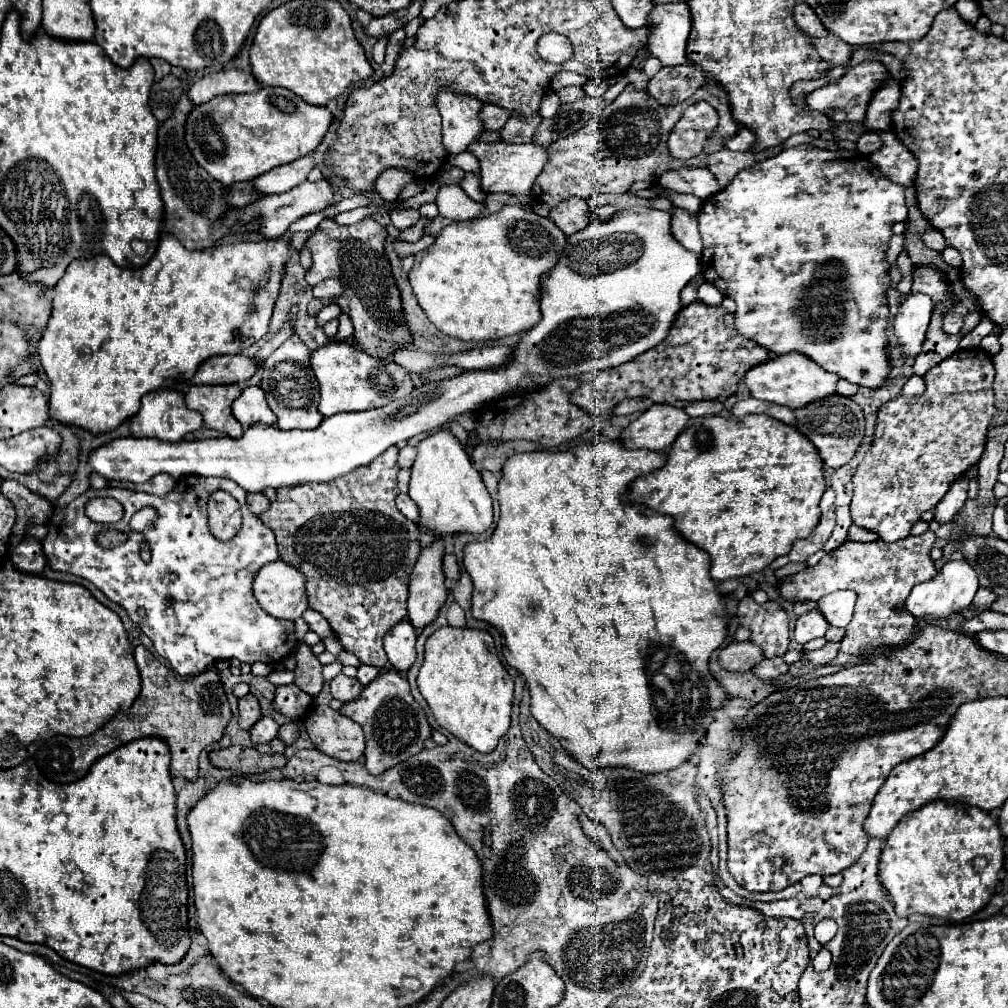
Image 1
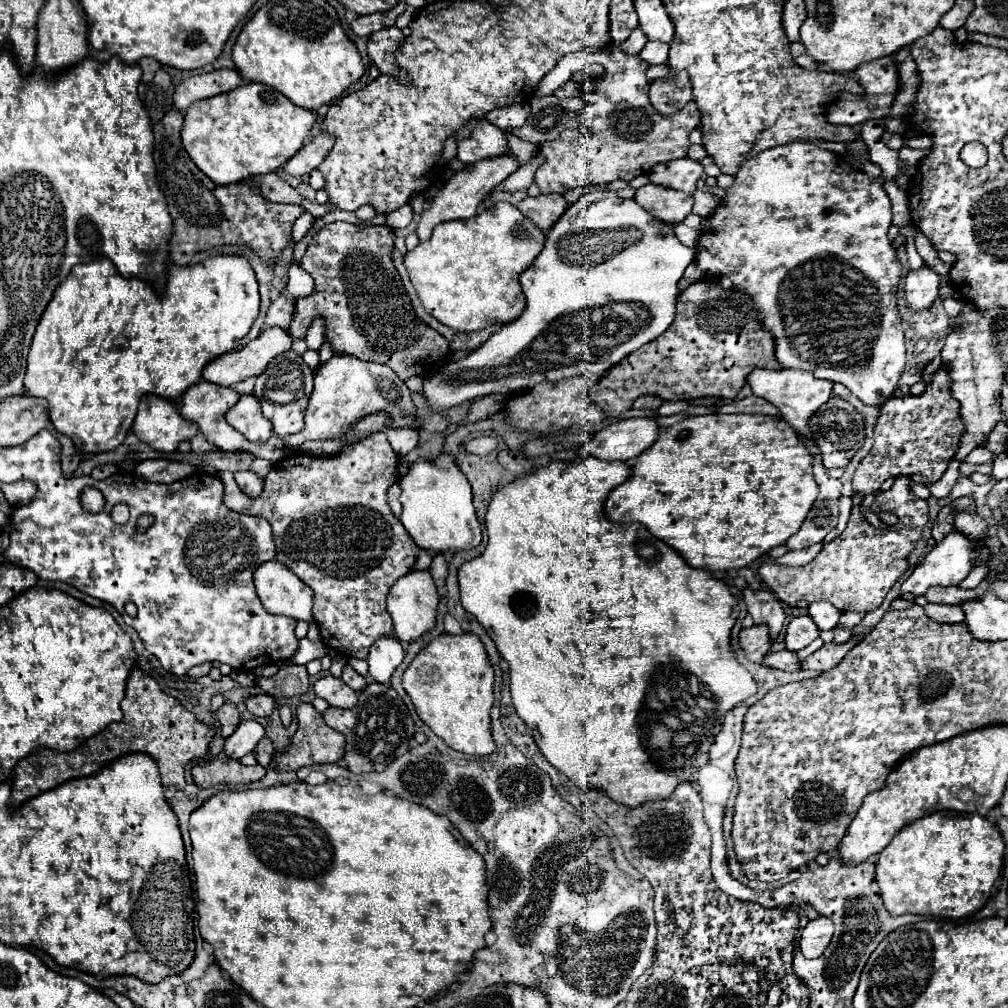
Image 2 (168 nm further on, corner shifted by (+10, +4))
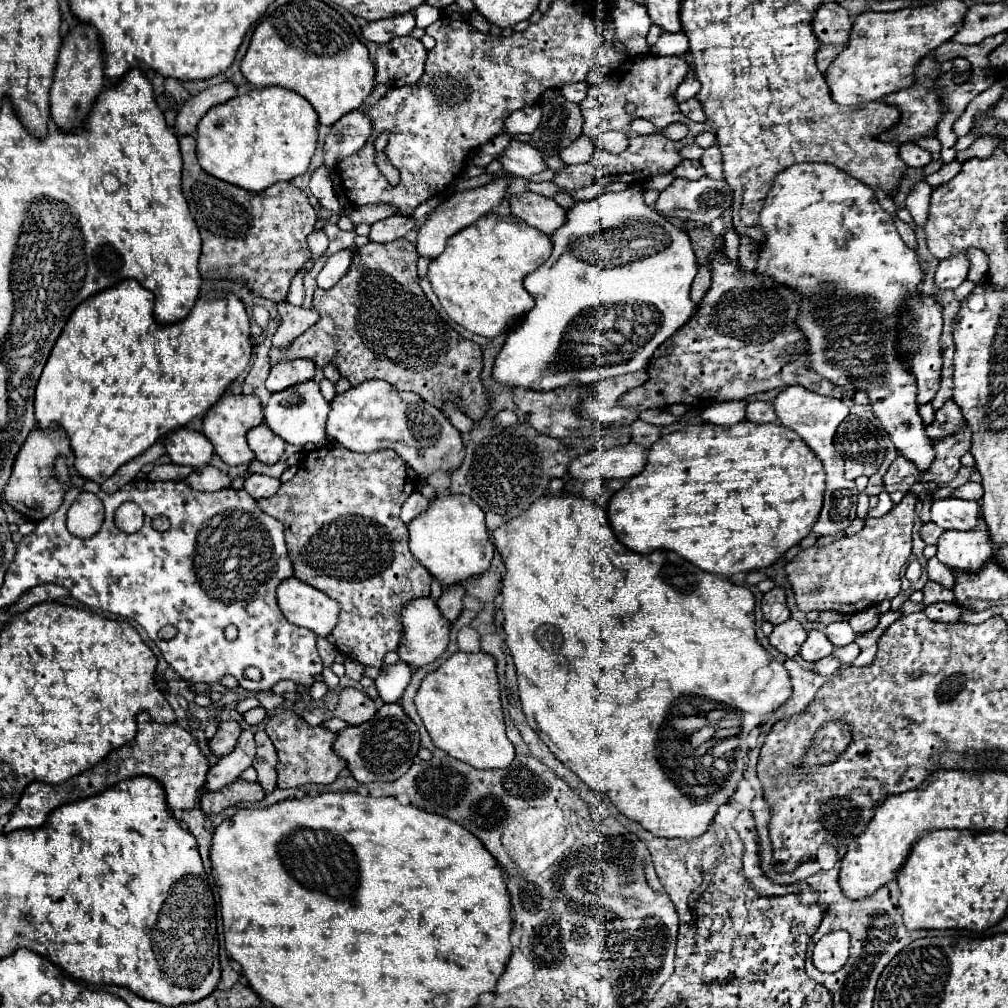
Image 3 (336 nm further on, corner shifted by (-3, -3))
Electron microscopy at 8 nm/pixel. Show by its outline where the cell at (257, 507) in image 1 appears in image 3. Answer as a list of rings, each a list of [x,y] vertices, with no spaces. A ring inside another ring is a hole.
[[[250,475],[244,483],[244,489],[254,497],[254,499],[260,499],[260,497],[272,497],[278,489],[280,489],[280,479],[272,479],[268,475]]]

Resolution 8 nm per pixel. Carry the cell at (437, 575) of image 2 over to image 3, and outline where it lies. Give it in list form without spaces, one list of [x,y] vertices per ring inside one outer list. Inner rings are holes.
[[[450,587],[450,591],[442,591],[442,597],[438,599],[438,607],[442,611],[442,615],[448,621],[454,621],[460,611],[462,611],[462,597],[464,597],[464,587]]]

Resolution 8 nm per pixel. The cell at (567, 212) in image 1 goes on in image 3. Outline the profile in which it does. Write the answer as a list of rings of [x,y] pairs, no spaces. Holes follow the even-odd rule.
[[[536,193],[510,197],[510,207],[516,217],[524,219],[530,227],[536,227],[546,235],[552,235],[566,223],[566,209],[558,207],[558,203],[554,203],[552,199]]]

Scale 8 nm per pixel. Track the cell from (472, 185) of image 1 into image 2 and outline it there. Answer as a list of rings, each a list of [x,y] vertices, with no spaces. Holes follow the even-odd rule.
[[[471,120],[467,128],[457,130],[457,148],[457,158],[465,164],[509,154],[505,132],[487,120]]]

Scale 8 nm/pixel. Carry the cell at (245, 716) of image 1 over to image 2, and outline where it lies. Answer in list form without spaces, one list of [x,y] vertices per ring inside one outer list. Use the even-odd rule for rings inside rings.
[[[225,702],[217,712],[215,712],[215,718],[219,720],[221,724],[221,736],[223,738],[229,738],[233,734],[233,730],[237,728],[237,724],[241,722],[239,720],[239,714],[237,714],[237,708],[233,702]]]

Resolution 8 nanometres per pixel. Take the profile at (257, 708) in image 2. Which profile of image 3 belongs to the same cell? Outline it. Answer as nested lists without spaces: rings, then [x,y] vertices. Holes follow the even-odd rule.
[[[262,707],[250,709],[250,711],[244,713],[244,719],[246,719],[246,723],[250,723],[250,725],[260,725],[260,723],[266,719],[266,709],[262,709]]]

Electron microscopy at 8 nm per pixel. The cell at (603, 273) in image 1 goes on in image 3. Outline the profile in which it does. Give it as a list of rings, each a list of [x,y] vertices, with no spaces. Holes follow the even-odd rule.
[[[632,185],[622,193],[602,193],[592,201],[578,201],[568,211],[566,223],[552,235],[554,251],[550,255],[550,259],[524,279],[524,287],[536,299],[536,305],[526,315],[524,323],[508,335],[502,351],[496,355],[494,369],[492,369],[492,379],[496,383],[508,385],[512,389],[524,387],[524,389],[534,389],[534,391],[552,391],[552,389],[568,387],[568,385],[592,385],[602,379],[640,371],[640,369],[648,367],[648,361],[654,355],[654,351],[692,317],[692,313],[696,311],[696,303],[690,299],[690,287],[692,287],[692,281],[698,271],[698,261],[696,261],[696,255],[692,249],[692,241],[686,231],[674,227],[670,221],[660,217],[654,207],[648,207],[642,199],[642,193],[644,193],[644,189],[640,185]]]

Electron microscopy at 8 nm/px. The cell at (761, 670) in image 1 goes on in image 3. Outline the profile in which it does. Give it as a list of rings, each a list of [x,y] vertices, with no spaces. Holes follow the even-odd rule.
[[[828,655],[828,657],[824,657],[824,659],[818,659],[818,661],[814,661],[814,673],[816,675],[824,675],[824,677],[830,677],[830,675],[834,675],[836,671],[838,671],[838,667],[840,667],[840,663],[832,657],[832,655]]]

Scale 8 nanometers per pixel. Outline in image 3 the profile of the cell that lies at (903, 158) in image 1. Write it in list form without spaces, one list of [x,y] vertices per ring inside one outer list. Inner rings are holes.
[[[976,139],[970,149],[966,149],[966,151],[962,151],[962,153],[956,155],[956,160],[960,161],[960,163],[964,163],[968,157],[980,157],[980,159],[985,159],[992,154],[994,149],[996,149],[996,143],[994,143],[992,139]]]

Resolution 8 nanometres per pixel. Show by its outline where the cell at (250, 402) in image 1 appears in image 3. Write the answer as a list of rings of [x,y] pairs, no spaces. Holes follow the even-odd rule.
[[[260,423],[258,427],[252,427],[246,433],[246,437],[248,437],[248,445],[254,451],[256,459],[260,459],[262,463],[272,465],[284,453],[286,443],[278,435],[274,435],[274,431],[270,431],[270,427],[266,427],[266,423]]]

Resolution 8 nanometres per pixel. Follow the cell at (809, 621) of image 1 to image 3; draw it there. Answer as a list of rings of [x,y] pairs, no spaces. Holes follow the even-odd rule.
[[[808,631],[808,637],[800,649],[800,657],[806,661],[818,661],[834,651],[834,645],[822,631]]]

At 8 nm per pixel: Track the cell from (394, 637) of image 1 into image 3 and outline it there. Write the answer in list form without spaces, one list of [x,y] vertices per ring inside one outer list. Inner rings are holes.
[[[402,661],[394,665],[386,665],[376,679],[380,699],[384,703],[396,703],[402,697],[406,685],[410,683],[410,675],[412,675],[410,667],[406,667],[406,663]]]

